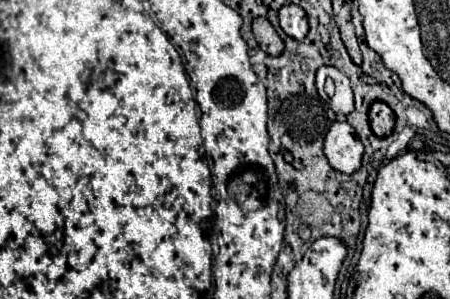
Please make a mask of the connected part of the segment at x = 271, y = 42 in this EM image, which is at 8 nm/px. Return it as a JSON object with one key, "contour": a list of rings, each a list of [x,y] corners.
{"contour":[[[255,18],[253,20],[253,34],[257,44],[261,46],[263,52],[277,56],[283,50],[283,40],[279,38],[279,34],[275,32],[275,28],[265,20],[265,18]]]}

